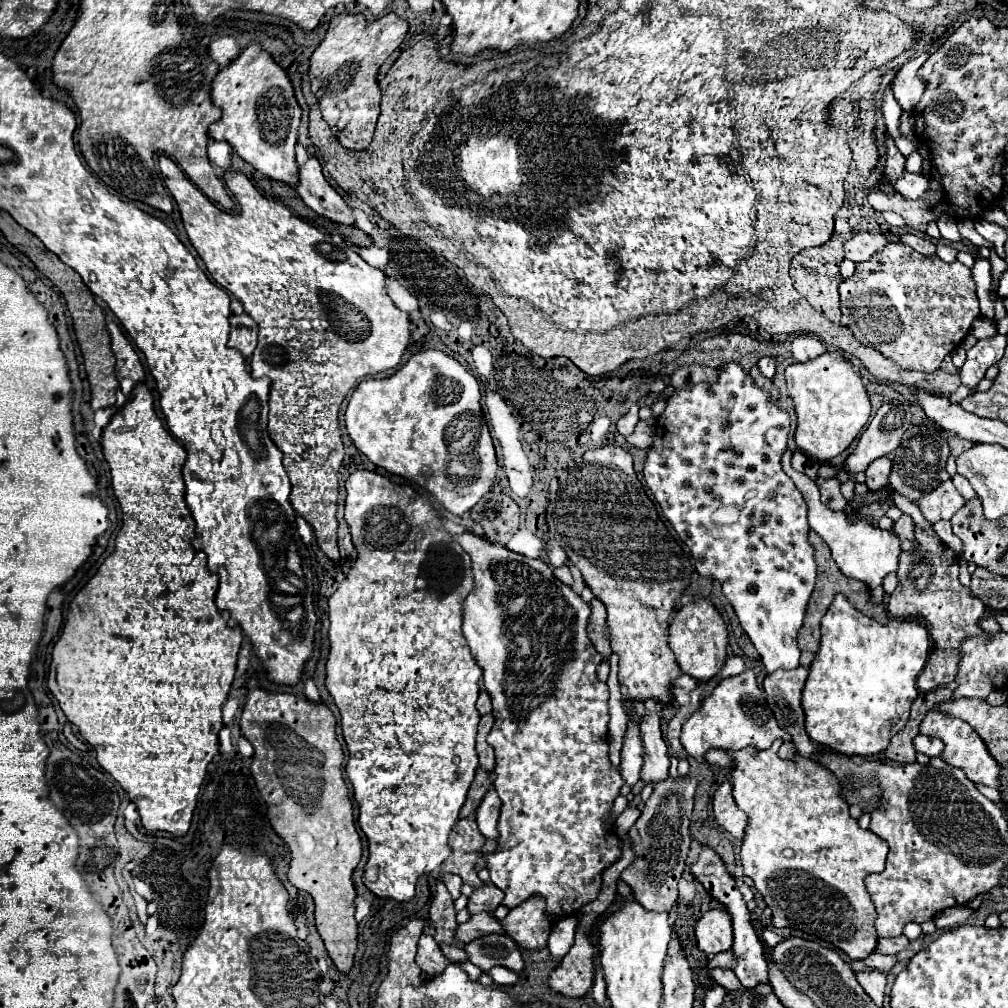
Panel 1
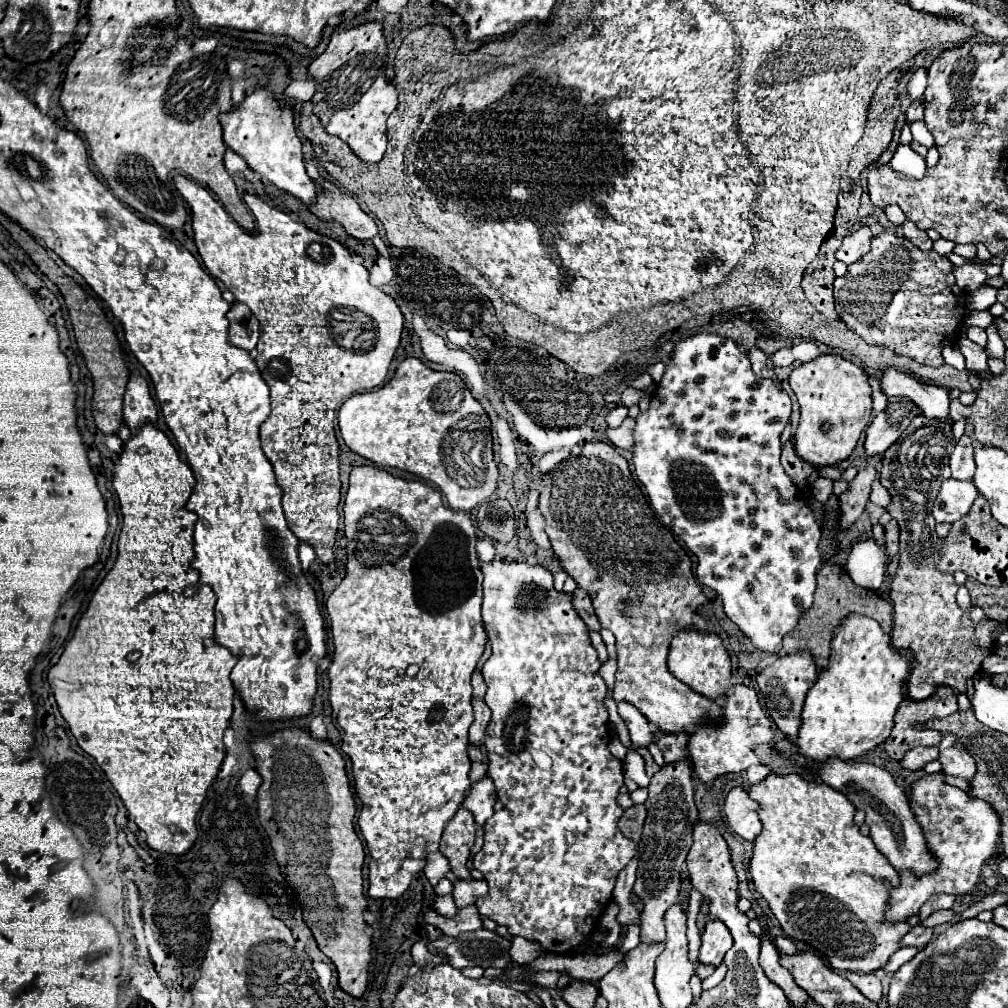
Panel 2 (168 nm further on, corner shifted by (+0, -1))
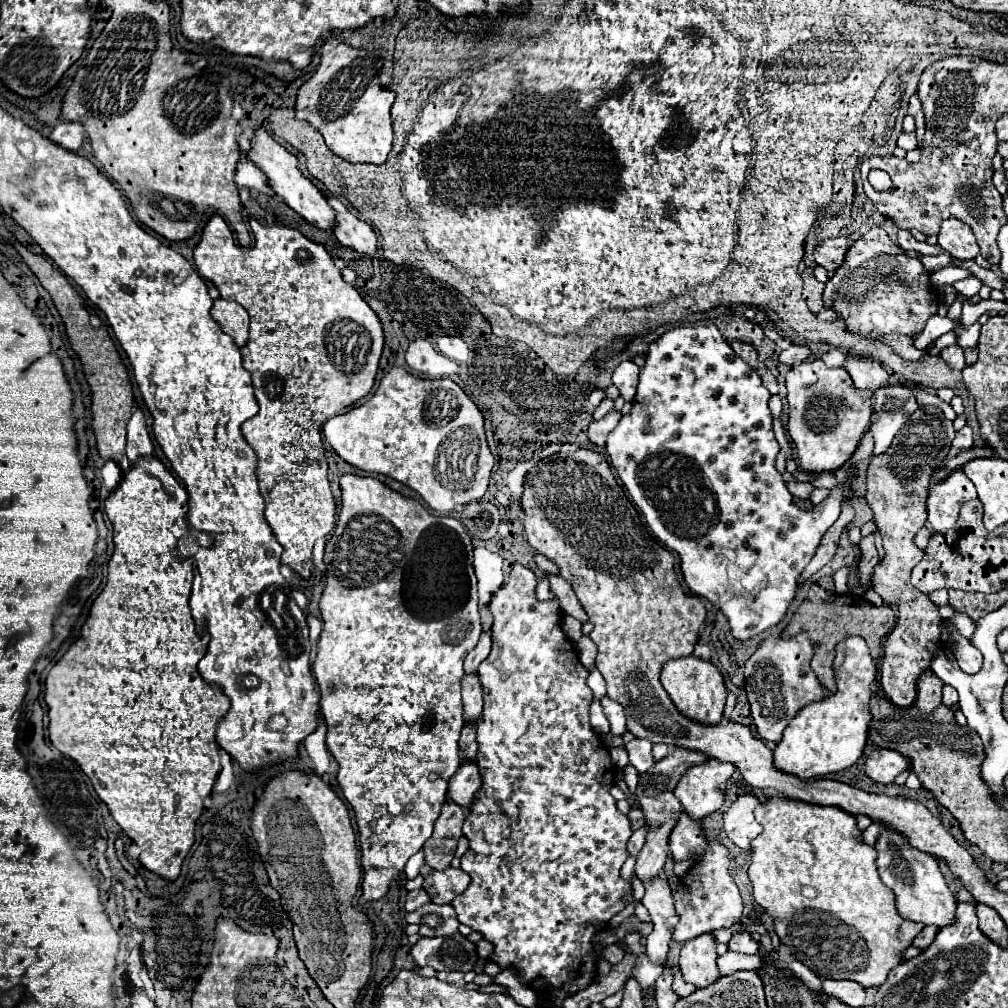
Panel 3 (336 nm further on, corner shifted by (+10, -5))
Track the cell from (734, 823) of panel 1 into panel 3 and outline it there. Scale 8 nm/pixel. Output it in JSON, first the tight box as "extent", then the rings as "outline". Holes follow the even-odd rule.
{"extent":[724,794,762,850],"outline":[[[744,794],[732,802],[730,810],[724,814],[724,830],[728,838],[742,850],[750,848],[750,842],[762,832],[762,826],[754,820],[754,808],[760,804],[756,796]]]}

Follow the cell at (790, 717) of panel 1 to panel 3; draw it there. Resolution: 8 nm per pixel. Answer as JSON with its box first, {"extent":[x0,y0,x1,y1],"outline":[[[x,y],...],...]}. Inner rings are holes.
{"extent":[744,634,826,742],"outline":[[[796,634],[792,638],[766,636],[746,662],[744,688],[748,694],[754,724],[758,728],[758,736],[762,740],[780,742],[784,728],[798,714],[798,710],[802,710],[810,702],[820,702],[826,698],[822,684],[810,668],[812,656],[814,648],[806,634]]]}

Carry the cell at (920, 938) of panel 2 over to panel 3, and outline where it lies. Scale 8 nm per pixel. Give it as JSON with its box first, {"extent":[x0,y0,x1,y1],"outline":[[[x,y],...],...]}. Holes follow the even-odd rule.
{"extent":[914,926,938,948],"outline":[[[926,926],[916,938],[914,938],[914,946],[916,948],[928,948],[932,942],[934,942],[934,938],[936,938],[936,934],[938,934],[938,928],[936,926]]]}

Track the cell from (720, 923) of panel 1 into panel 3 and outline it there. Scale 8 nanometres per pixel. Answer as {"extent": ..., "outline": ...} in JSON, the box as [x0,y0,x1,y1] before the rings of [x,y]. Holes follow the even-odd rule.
{"extent":[680,934,720,988],"outline":[[[702,934],[690,942],[684,942],[680,952],[680,972],[684,982],[696,988],[706,988],[720,978],[716,966],[716,942],[712,934]]]}

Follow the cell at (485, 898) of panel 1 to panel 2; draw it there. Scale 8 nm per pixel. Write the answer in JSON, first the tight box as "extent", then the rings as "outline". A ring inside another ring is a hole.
{"extent":[452,880,488,908],"outline":[[[458,880],[458,882],[454,882],[454,894],[452,896],[454,896],[454,902],[458,908],[476,904],[476,900],[482,898],[484,894],[488,894],[486,880],[470,880],[470,882]]]}

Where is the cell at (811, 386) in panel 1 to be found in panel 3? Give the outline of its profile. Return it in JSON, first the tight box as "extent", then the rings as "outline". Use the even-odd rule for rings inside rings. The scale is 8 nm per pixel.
{"extent":[786,360,872,474],"outline":[[[812,360],[792,366],[790,372],[786,374],[786,388],[788,388],[788,404],[790,404],[788,430],[796,444],[800,468],[804,472],[814,472],[814,474],[834,472],[842,468],[856,452],[862,436],[870,428],[872,392],[858,390],[844,368],[828,368],[822,360]],[[834,406],[846,406],[846,408],[836,410],[834,418],[830,418],[828,408]]]}

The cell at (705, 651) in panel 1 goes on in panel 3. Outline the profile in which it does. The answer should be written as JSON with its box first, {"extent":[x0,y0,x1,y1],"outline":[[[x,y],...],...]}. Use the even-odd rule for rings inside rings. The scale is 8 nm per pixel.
{"extent":[660,656,726,726],"outline":[[[696,656],[666,662],[662,668],[660,682],[682,716],[710,726],[722,722],[722,712],[726,704],[726,686],[724,686],[722,674],[712,662],[704,662]]]}

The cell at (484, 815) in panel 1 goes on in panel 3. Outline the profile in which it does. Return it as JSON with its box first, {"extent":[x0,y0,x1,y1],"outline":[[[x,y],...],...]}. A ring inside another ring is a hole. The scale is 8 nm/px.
{"extent":[448,760,480,808],"outline":[[[462,760],[460,768],[450,780],[448,796],[462,808],[470,808],[474,794],[478,792],[478,786],[480,786],[480,772],[476,766],[476,760]]]}

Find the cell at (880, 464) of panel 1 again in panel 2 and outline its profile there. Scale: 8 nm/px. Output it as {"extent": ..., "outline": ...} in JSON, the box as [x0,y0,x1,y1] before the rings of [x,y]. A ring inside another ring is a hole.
{"extent":[840,466,876,528],"outline":[[[872,466],[858,470],[858,476],[850,482],[850,488],[840,496],[840,510],[842,510],[840,528],[848,528],[864,512],[874,480],[876,480],[876,470]]]}

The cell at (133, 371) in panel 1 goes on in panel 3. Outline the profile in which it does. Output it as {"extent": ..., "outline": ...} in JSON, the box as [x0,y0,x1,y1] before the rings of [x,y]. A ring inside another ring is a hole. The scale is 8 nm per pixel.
{"extent":[126,410,154,464],"outline":[[[136,410],[128,422],[128,444],[126,444],[126,456],[130,464],[136,464],[138,458],[150,458],[154,456],[154,448],[146,430],[144,414],[142,410]]]}

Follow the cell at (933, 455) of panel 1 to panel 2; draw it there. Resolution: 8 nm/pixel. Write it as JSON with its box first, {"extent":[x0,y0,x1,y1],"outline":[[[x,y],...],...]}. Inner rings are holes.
{"extent":[880,416,1000,700],"outline":[[[926,416],[912,418],[910,426],[904,430],[904,434],[892,444],[882,460],[882,472],[880,482],[882,486],[892,494],[892,504],[888,506],[888,512],[892,518],[900,524],[900,564],[898,572],[892,580],[890,600],[894,606],[894,630],[892,630],[892,644],[898,650],[910,650],[914,654],[910,678],[906,682],[906,692],[912,700],[926,700],[934,694],[938,686],[950,686],[956,692],[966,692],[966,680],[976,674],[988,654],[992,654],[994,648],[994,632],[998,630],[1000,622],[994,622],[984,614],[982,608],[970,606],[970,610],[962,610],[956,602],[956,590],[958,584],[954,582],[952,574],[944,574],[942,570],[936,570],[936,558],[940,558],[940,546],[944,546],[944,538],[940,538],[934,530],[934,518],[932,518],[932,504],[936,500],[936,494],[944,480],[950,478],[950,454],[954,450],[954,438],[952,438],[952,426],[944,420],[930,420]]]}

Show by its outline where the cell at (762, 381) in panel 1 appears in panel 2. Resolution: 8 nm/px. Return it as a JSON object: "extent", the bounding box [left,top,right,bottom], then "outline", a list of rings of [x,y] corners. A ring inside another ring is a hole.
{"extent":[748,348,766,376],"outline":[[[752,348],[750,352],[748,352],[748,358],[750,358],[750,362],[752,362],[752,370],[758,374],[758,376],[764,376],[766,374],[766,354],[762,352],[762,350],[758,350],[758,348]]]}

